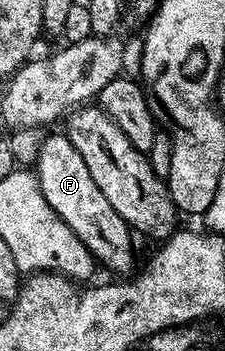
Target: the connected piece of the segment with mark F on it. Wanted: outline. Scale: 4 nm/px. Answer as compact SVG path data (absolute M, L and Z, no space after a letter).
M69 135L45 137L36 161L36 175L44 198L48 198L48 206L56 210L61 220L68 222L72 234L76 234L76 238L80 238L80 242L88 246L88 250L101 267L103 264L114 272L135 271L135 237L132 235L132 229L124 222L124 218L120 218L120 214L116 214L112 202L104 198L100 186L92 182L88 165L85 164L84 158L80 158L80 150L72 146Z

